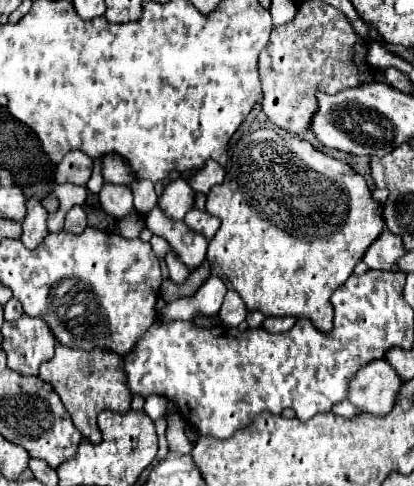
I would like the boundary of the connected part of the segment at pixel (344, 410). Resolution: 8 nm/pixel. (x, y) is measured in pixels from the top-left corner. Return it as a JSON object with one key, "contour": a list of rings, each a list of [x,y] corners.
{"contour":[[[343,401],[343,403],[337,403],[333,409],[331,409],[335,415],[341,415],[341,417],[357,417],[361,415],[363,411],[357,411],[355,407],[351,407],[349,401]]]}

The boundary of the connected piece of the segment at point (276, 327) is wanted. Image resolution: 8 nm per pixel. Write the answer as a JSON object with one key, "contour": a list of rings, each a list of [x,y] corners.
{"contour":[[[265,317],[263,327],[271,333],[281,333],[281,331],[287,331],[293,321],[295,321],[293,317]]]}

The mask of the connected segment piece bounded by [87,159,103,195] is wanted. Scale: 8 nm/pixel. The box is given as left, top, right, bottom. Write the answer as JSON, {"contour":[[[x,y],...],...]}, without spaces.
{"contour":[[[97,159],[97,161],[95,161],[93,175],[91,175],[89,183],[87,183],[87,189],[89,189],[93,195],[97,195],[97,193],[101,191],[101,187],[103,187],[103,177],[101,177],[101,159]]]}

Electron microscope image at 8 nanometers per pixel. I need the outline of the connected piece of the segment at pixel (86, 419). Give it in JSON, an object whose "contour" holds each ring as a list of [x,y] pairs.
{"contour":[[[57,345],[53,359],[49,363],[43,363],[39,377],[49,381],[55,389],[55,393],[61,397],[65,409],[69,411],[75,427],[87,437],[93,445],[101,443],[101,433],[97,427],[97,415],[105,409],[127,413],[131,405],[129,387],[125,387],[125,369],[123,369],[123,357],[109,351],[109,349],[71,349]]]}

